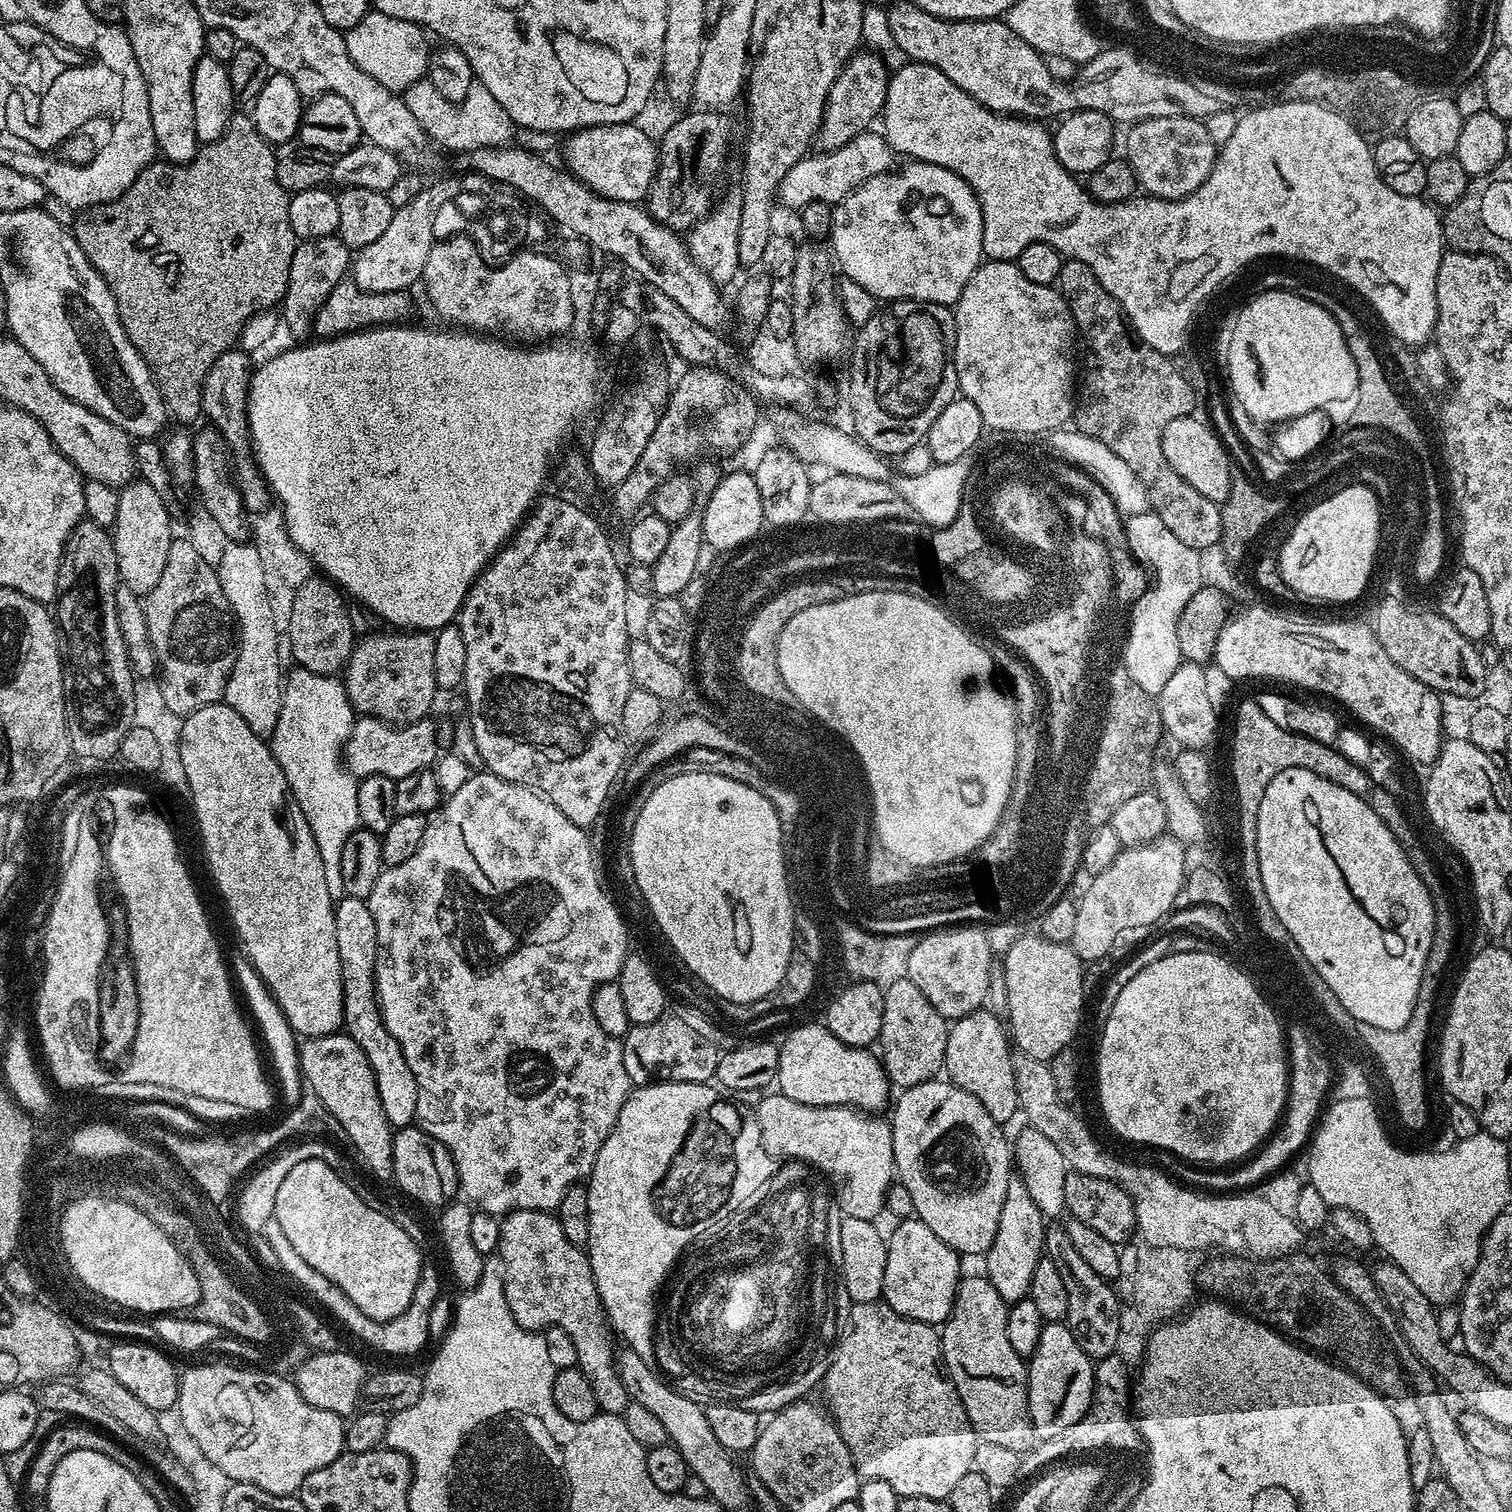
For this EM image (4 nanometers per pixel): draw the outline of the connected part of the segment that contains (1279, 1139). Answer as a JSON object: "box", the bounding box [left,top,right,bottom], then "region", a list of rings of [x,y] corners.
{"box":[1171,1022,1334,1194],"region":[[[1298,1022],[1293,1023],[1286,1032],[1286,1047],[1288,1049],[1288,1102],[1284,1106],[1284,1115],[1273,1131],[1264,1141],[1262,1147],[1253,1152],[1243,1162],[1223,1170],[1209,1170],[1192,1162],[1179,1158],[1171,1161],[1171,1175],[1177,1181],[1197,1190],[1207,1189],[1213,1194],[1239,1193],[1262,1183],[1269,1177],[1275,1176],[1285,1166],[1291,1165],[1296,1155],[1303,1153],[1309,1147],[1313,1131],[1321,1113],[1325,1109],[1329,1093],[1334,1083],[1334,1068],[1330,1060],[1320,1060],[1312,1048],[1308,1048],[1308,1040],[1304,1040],[1304,1032],[1300,1032]]]}

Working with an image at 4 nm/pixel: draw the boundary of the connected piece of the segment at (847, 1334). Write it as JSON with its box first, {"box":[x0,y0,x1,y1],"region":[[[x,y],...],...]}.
{"box":[822,1302,978,1501],"region":[[[877,1302],[874,1304],[852,1304],[849,1307],[848,1321],[840,1332],[840,1341],[836,1344],[836,1353],[831,1353],[830,1363],[822,1376],[822,1388],[824,1384],[824,1400],[827,1411],[832,1417],[832,1423],[842,1434],[842,1442],[852,1455],[852,1461],[856,1471],[864,1480],[885,1480],[894,1486],[894,1490],[901,1498],[905,1496],[917,1496],[918,1498],[934,1498],[947,1501],[950,1490],[961,1480],[967,1472],[973,1471],[974,1450],[978,1443],[978,1437],[972,1423],[966,1418],[966,1410],[962,1406],[962,1398],[958,1398],[958,1390],[948,1379],[944,1370],[944,1355],[940,1349],[940,1333],[933,1325],[914,1322],[902,1314],[898,1314],[889,1304]]]}

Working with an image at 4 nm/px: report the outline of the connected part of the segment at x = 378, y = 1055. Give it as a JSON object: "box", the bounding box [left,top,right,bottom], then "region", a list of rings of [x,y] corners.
{"box":[334,896,418,1129],"region":[[[345,896],[335,901],[334,934],[338,938],[338,962],[342,962],[342,994],[344,995],[343,1031],[366,1054],[370,1070],[374,1070],[374,1082],[378,1082],[378,1098],[382,1098],[382,1110],[393,1129],[409,1127],[415,1121],[418,1110],[418,1082],[406,1063],[406,1054],[398,1046],[398,1038],[386,1030],[380,1013],[380,999],[376,996],[376,955],[378,954],[378,930],[374,926],[374,914],[370,914],[367,900]]]}

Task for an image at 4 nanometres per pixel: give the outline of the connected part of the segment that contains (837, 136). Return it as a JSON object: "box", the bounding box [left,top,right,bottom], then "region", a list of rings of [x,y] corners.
{"box":[815,50,890,152],"region":[[[857,50],[846,62],[842,74],[834,78],[834,86],[830,86],[830,94],[826,98],[826,110],[820,123],[820,131],[816,134],[815,143],[823,151],[829,152],[838,146],[844,146],[858,134],[869,131],[873,127],[872,119],[879,117],[884,110],[890,68],[884,65],[885,57],[871,50]]]}

